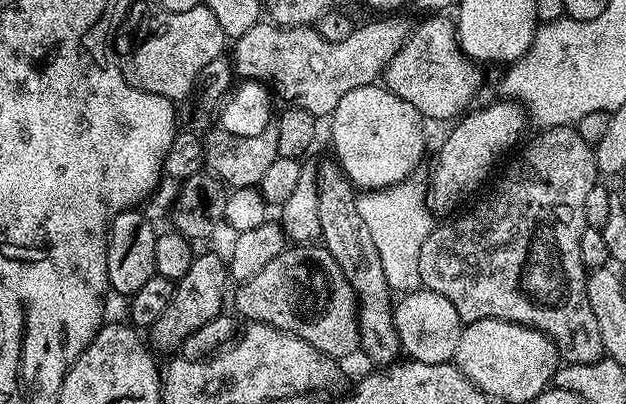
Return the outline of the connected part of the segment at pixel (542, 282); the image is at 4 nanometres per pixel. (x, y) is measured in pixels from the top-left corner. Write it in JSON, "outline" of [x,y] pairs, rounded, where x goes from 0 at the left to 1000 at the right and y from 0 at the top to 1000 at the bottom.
{"outline":[[[915,312],[875,314],[858,327],[861,334],[810,408],[796,446],[791,441],[781,455],[783,475],[772,493],[759,490],[746,522],[733,520],[727,542],[714,552],[701,550],[693,569],[684,577],[677,606],[671,616],[671,686],[674,710],[682,720],[703,725],[703,735],[716,735],[728,775],[738,787],[740,802],[759,800],[768,790],[797,790],[813,800],[827,800],[832,809],[847,809],[853,819],[867,819],[891,864],[891,876],[906,901],[909,899],[949,899],[963,886],[962,837],[958,814],[952,804],[952,785],[946,785],[946,755],[939,755],[939,725],[936,723],[936,693],[939,663],[928,646],[927,592],[930,574],[938,564],[935,547],[933,498],[946,463],[957,450],[958,426],[949,396],[949,364],[927,339]]]}

